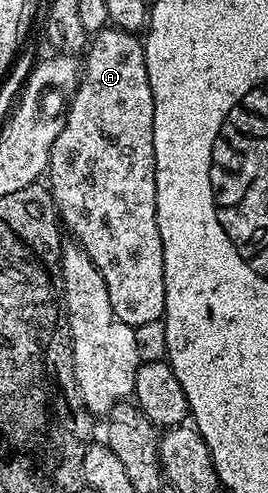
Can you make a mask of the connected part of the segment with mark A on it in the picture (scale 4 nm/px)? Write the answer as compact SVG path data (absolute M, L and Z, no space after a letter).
M107 26L97 32L84 55L84 70L78 83L78 90L69 100L70 112L65 112L65 121L60 135L51 145L50 164L48 170L48 186L54 199L54 210L58 212L61 226L71 231L73 242L83 247L92 257L96 269L100 269L100 277L104 277L104 285L108 285L108 301L112 301L112 309L116 309L116 317L129 327L157 323L166 314L166 290L164 289L164 245L160 237L160 225L156 213L156 157L154 156L154 102L152 89L148 81L146 68L146 48L143 40L133 31L120 31L117 27Z

